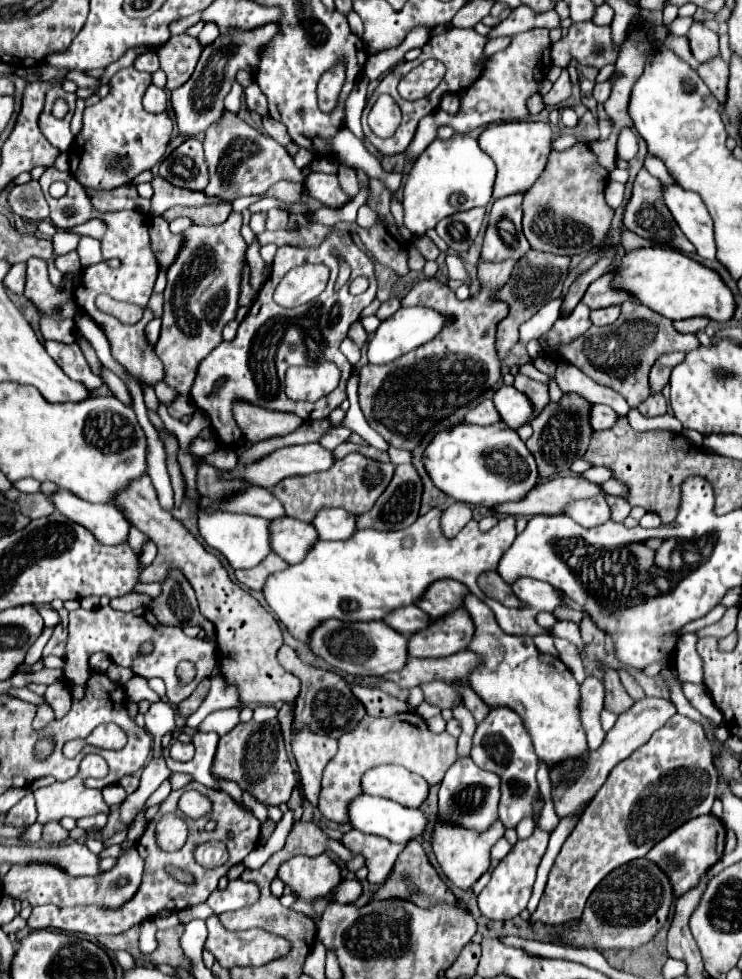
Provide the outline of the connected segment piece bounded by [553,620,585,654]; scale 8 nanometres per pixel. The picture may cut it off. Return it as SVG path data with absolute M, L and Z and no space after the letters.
M561 620L561 622L557 622L557 624L553 626L553 634L555 634L555 636L561 636L561 638L565 638L565 640L569 640L569 642L573 642L573 644L577 646L579 654L583 654L585 644L583 644L583 640L581 640L579 624L569 622L569 620Z

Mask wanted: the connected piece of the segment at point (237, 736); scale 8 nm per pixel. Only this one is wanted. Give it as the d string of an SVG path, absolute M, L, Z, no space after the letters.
M277 718L261 724L255 720L249 720L235 726L231 734L219 740L217 756L211 770L219 778L235 780L241 788L249 790L263 804L275 804L275 806L279 806L281 802L287 802L291 798L293 786L297 784L293 776L293 766L285 752L281 724Z

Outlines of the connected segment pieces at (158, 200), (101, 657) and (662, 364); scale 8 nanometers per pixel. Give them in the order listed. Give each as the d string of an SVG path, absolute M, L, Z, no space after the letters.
M161 176L153 178L153 200L151 200L151 208L155 212L155 216L161 216L167 208L171 206L205 206L205 204L231 204L225 202L221 198L211 198L205 192L195 192L195 190L183 190L177 186L171 186L167 180L163 180Z
M97 652L90 656L89 665L94 671L105 673L111 664L109 656L103 652Z
M673 352L673 354L663 354L651 368L649 374L649 386L651 386L651 394L659 394L667 384L669 384L669 376L671 370L683 362L685 354L683 352Z

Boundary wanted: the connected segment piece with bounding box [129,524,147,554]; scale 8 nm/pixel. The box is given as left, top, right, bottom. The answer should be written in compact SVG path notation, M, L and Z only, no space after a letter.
M131 524L131 534L129 534L129 546L139 554L141 552L141 544L147 540L147 536L141 534L141 530L137 526Z

